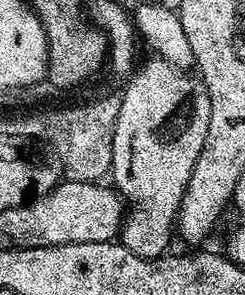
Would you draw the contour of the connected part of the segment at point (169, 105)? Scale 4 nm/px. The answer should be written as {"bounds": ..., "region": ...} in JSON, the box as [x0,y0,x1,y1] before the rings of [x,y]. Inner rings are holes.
{"bounds":[110,56,210,258],"region":[[[152,56],[145,66],[137,65],[134,73],[124,83],[126,84],[120,94],[121,107],[118,108],[113,134],[110,182],[130,209],[124,215],[118,241],[130,248],[134,256],[159,258],[167,251],[164,249],[171,244],[172,234],[174,238],[180,201],[194,172],[194,164],[204,147],[206,132],[210,128],[210,96],[199,77],[172,66],[159,56]]]}

